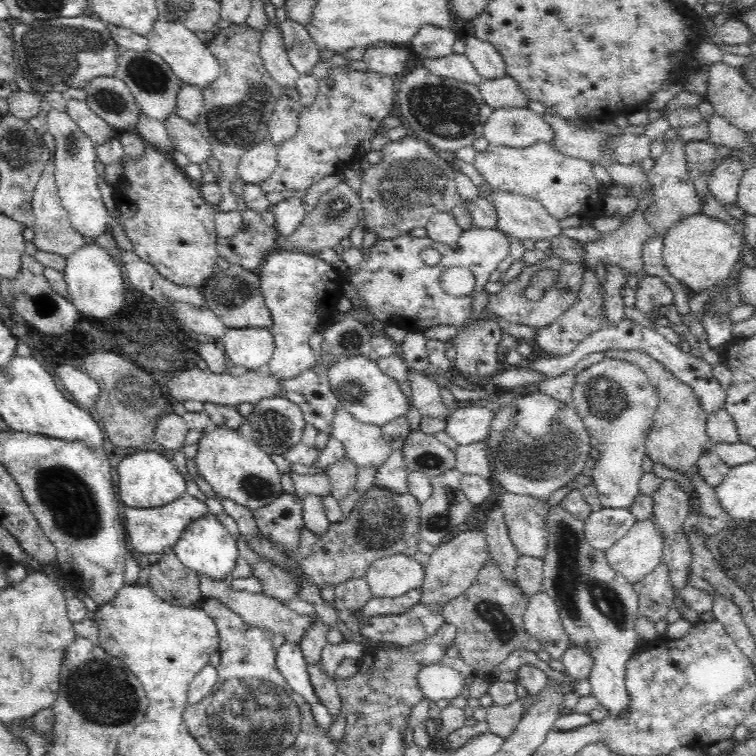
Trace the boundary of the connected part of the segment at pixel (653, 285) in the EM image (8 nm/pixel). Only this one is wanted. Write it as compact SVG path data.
M644 275L637 286L638 310L647 313L652 308L660 308L673 304L673 291L670 286L654 275Z

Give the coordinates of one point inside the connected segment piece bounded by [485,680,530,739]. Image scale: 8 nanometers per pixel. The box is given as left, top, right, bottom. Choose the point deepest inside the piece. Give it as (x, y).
(502, 720)

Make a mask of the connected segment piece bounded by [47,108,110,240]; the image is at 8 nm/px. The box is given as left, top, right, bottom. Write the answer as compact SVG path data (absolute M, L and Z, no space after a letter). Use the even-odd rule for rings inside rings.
M48 109L48 132L55 138L56 150L52 154L55 164L55 181L63 207L68 211L72 227L88 239L96 239L106 232L110 221L106 204L98 189L96 172L97 144L72 120L67 111Z

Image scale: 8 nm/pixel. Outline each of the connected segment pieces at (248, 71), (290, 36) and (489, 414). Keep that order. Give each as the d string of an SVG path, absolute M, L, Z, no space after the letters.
M244 23L216 29L210 35L207 47L218 61L220 74L212 84L203 88L203 108L197 125L202 136L211 144L213 157L220 161L218 184L222 187L222 202L216 204L216 208L230 212L237 210L231 182L239 177L237 170L240 159L249 148L270 138L267 124L274 114L278 99L285 95L266 70L260 56L262 31Z
M292 19L281 22L288 58L294 68L302 75L312 74L320 60L320 49L303 24Z
M471 404L467 407L454 408L446 418L444 432L456 444L472 444L486 441L489 435L490 423L496 414L486 407Z

